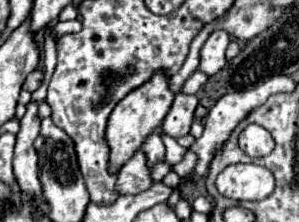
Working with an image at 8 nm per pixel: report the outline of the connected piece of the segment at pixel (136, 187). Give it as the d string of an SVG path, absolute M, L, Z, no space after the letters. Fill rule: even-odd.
M135 153L119 171L119 179L117 179L117 191L121 195L127 193L139 193L145 191L147 187L151 187L153 179L149 175L147 163L145 163L145 155L143 153Z

